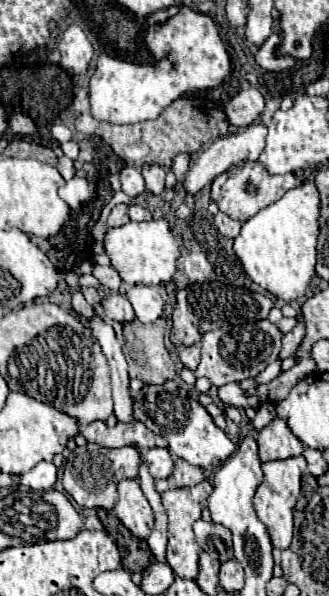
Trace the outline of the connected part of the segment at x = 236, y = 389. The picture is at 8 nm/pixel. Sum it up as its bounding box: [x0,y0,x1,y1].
[217,383,259,409]

